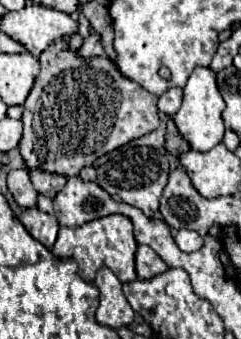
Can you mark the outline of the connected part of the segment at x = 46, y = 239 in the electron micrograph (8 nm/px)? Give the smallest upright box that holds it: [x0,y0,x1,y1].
[19,208,59,248]

